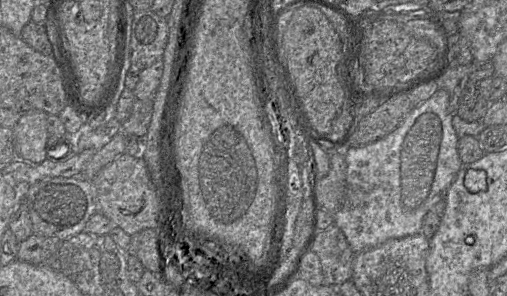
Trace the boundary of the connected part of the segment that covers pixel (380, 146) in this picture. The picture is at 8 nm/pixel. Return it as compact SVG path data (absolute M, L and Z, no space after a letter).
M438 89L428 100L415 106L390 134L363 146L343 149L346 161L344 195L333 217L354 254L377 247L389 239L422 233L424 216L436 202L442 198L446 200L447 191L462 167L457 148L459 137L452 125L449 101L449 93Z

